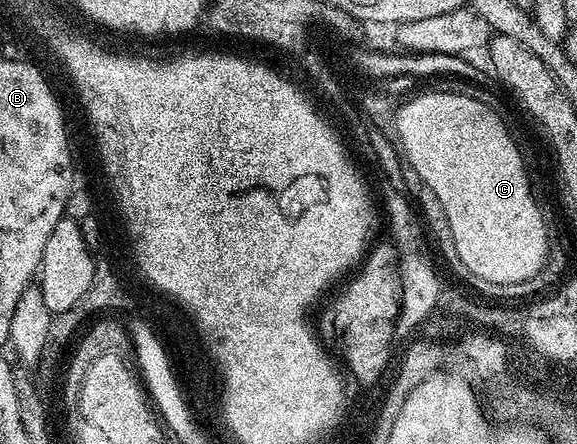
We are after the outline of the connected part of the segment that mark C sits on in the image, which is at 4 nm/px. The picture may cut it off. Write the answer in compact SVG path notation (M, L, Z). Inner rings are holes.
M425 90L422 96L413 96L405 105L396 109L396 127L395 136L399 141L400 151L404 159L415 168L416 173L422 178L428 195L437 200L443 208L443 214L446 215L447 225L451 230L451 236L454 238L455 248L458 251L459 258L463 260L463 266L471 274L477 275L481 279L486 279L491 283L521 283L524 280L531 279L544 269L547 259L545 226L547 221L546 214L541 213L541 208L537 205L537 200L533 197L533 188L529 185L529 176L525 158L517 146L514 133L509 133L505 129L505 124L489 109L490 105L483 100L476 100L470 96L465 96L462 92L446 92L444 90Z

